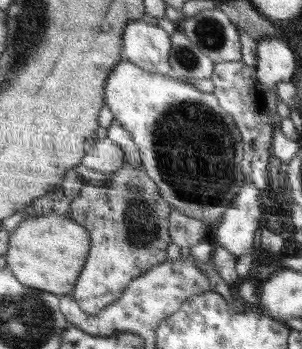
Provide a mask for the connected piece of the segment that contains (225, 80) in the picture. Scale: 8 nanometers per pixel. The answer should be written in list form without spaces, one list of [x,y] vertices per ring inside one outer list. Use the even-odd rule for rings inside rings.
[[[229,61],[215,63],[211,78],[214,84],[213,94],[218,98],[218,103],[223,110],[226,110],[232,117],[237,130],[239,130],[241,141],[243,141],[244,156],[241,164],[241,171],[244,175],[244,180],[247,184],[253,184],[259,190],[275,187],[269,181],[270,171],[268,164],[272,155],[272,140],[274,134],[273,116],[267,107],[265,92],[261,90],[256,78],[256,67],[247,66],[243,61]]]

